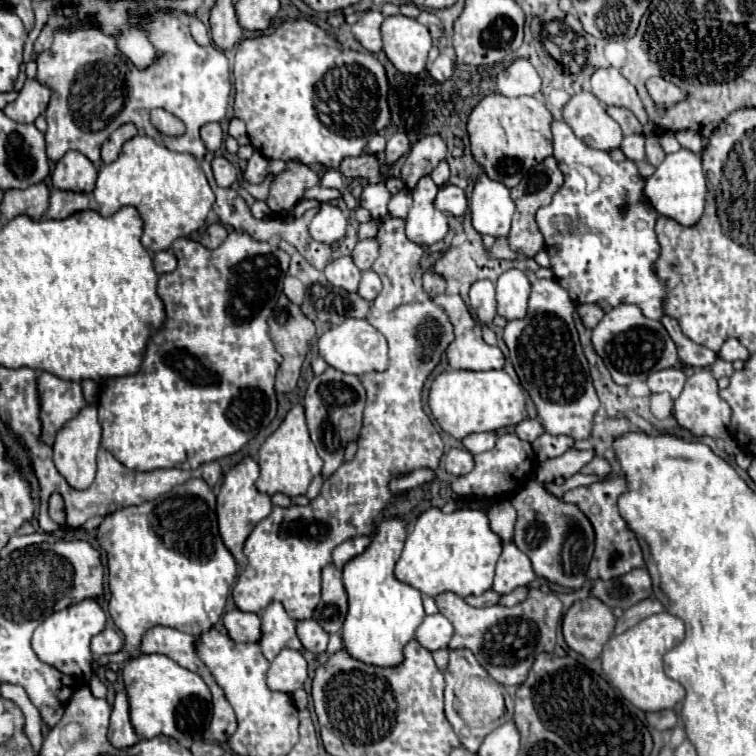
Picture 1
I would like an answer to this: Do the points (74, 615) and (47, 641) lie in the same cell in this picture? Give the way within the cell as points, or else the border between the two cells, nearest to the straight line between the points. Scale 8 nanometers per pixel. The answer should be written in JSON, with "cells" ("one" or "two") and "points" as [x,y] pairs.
{"cells":"one","points":[[63,629]]}

